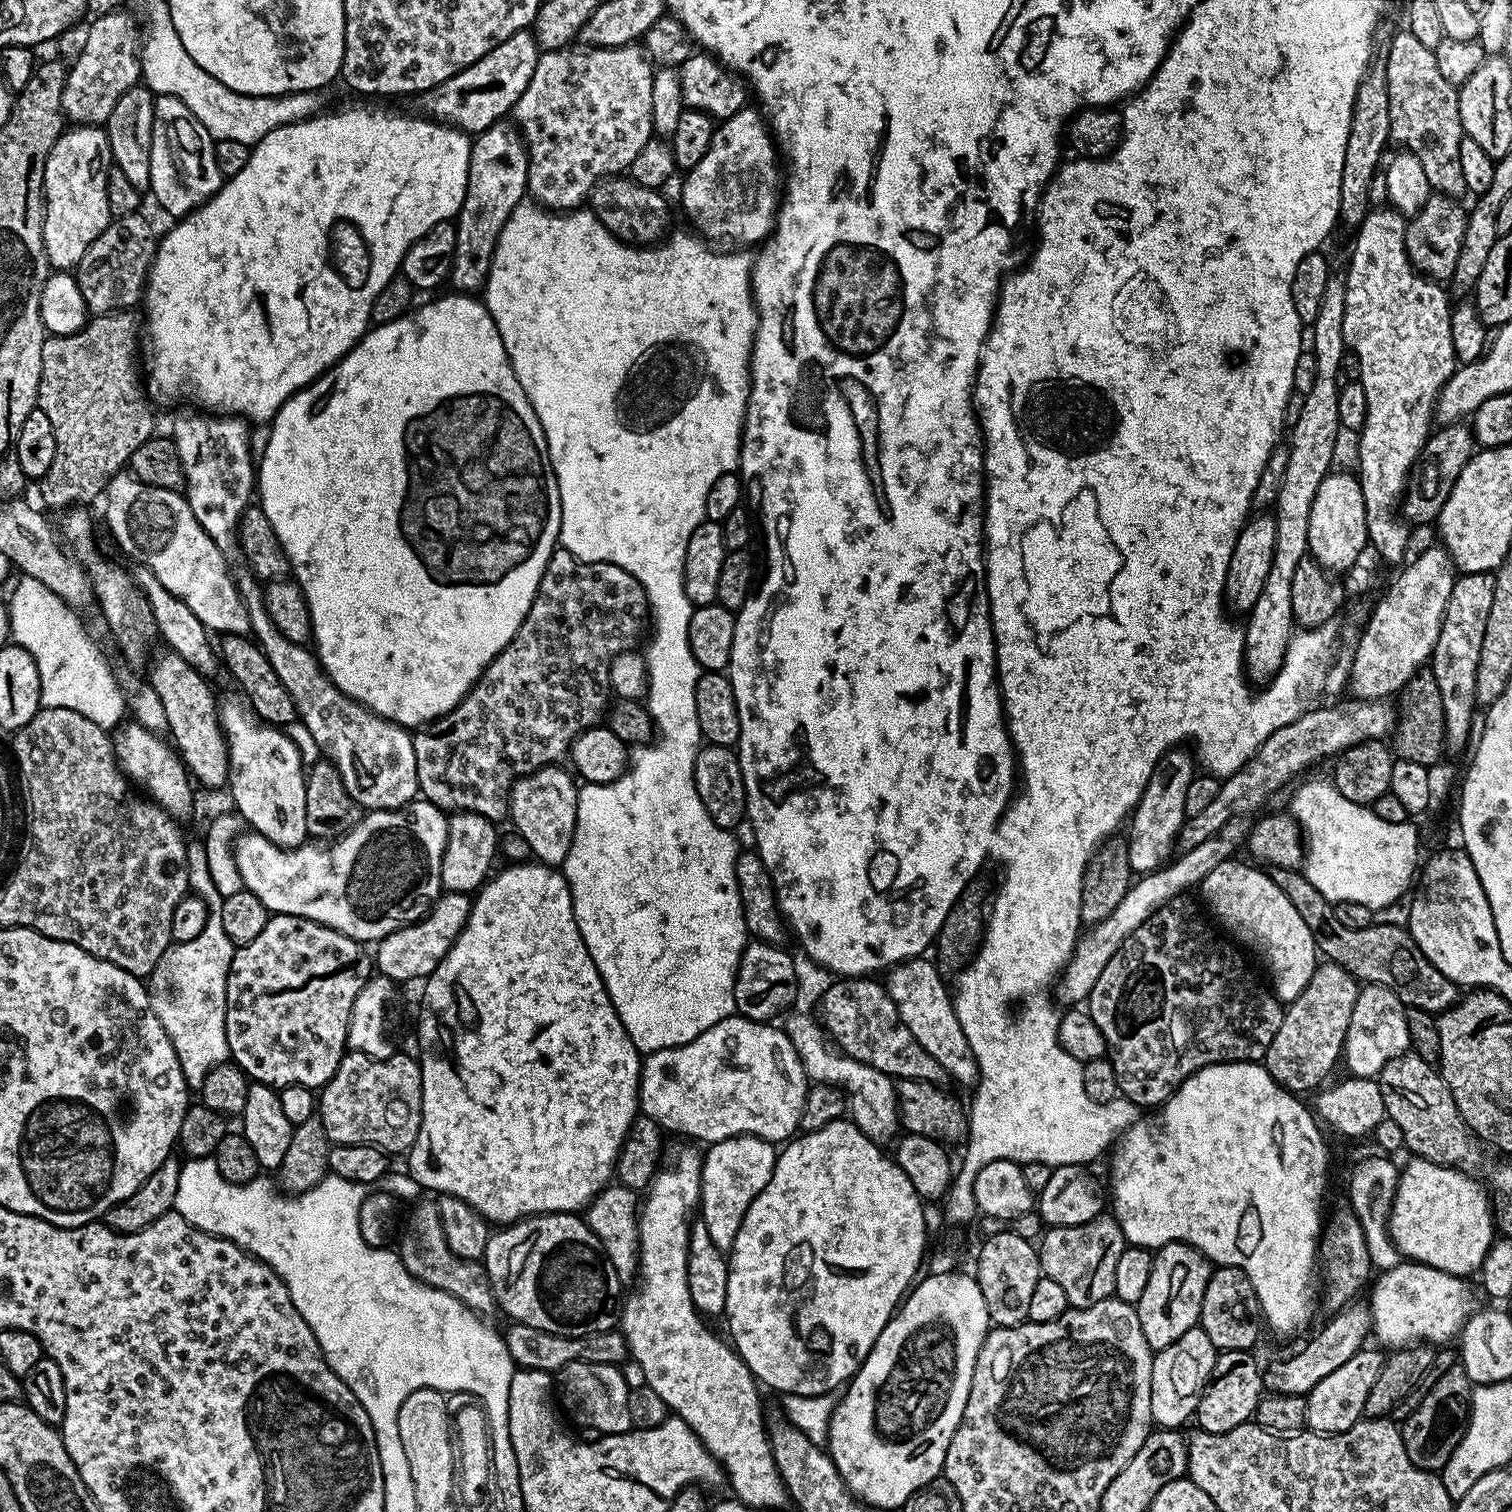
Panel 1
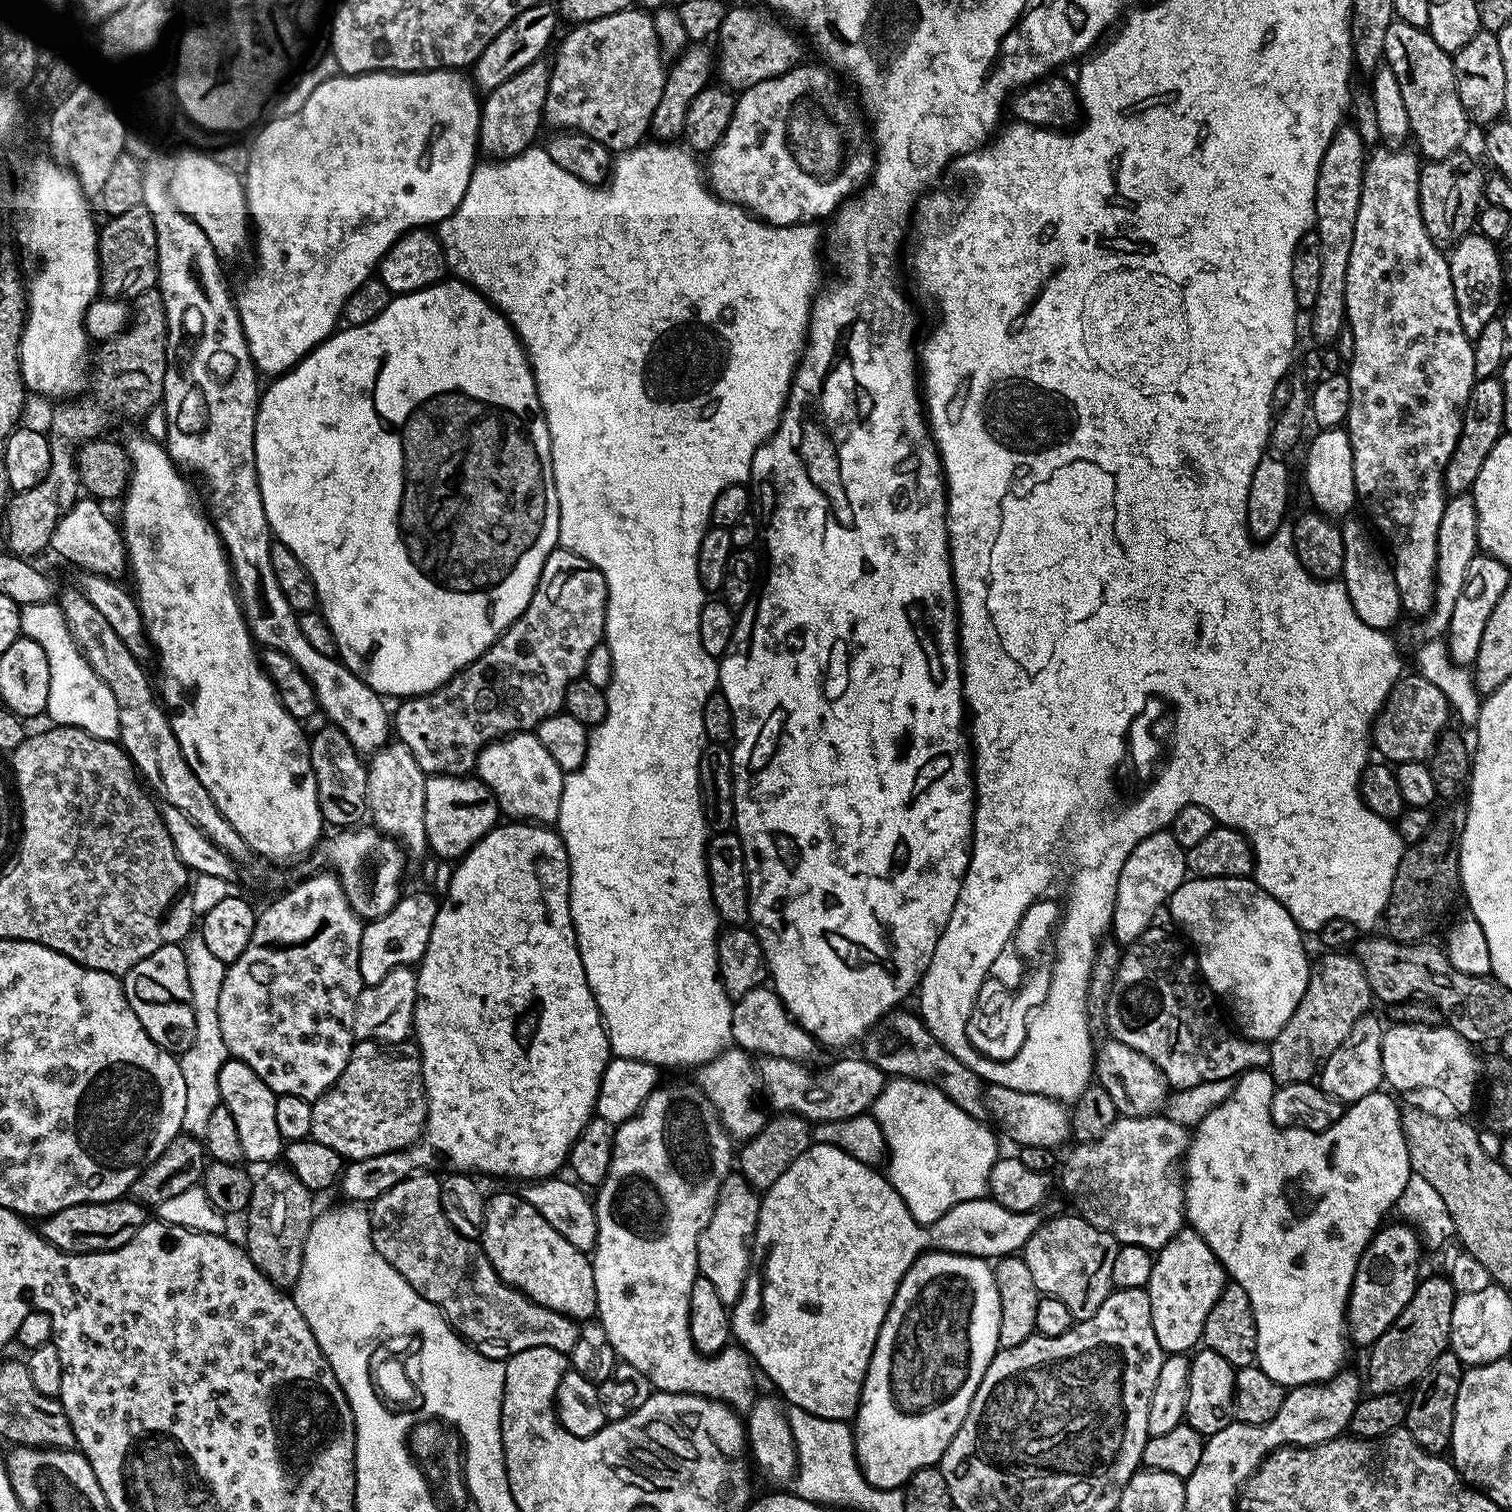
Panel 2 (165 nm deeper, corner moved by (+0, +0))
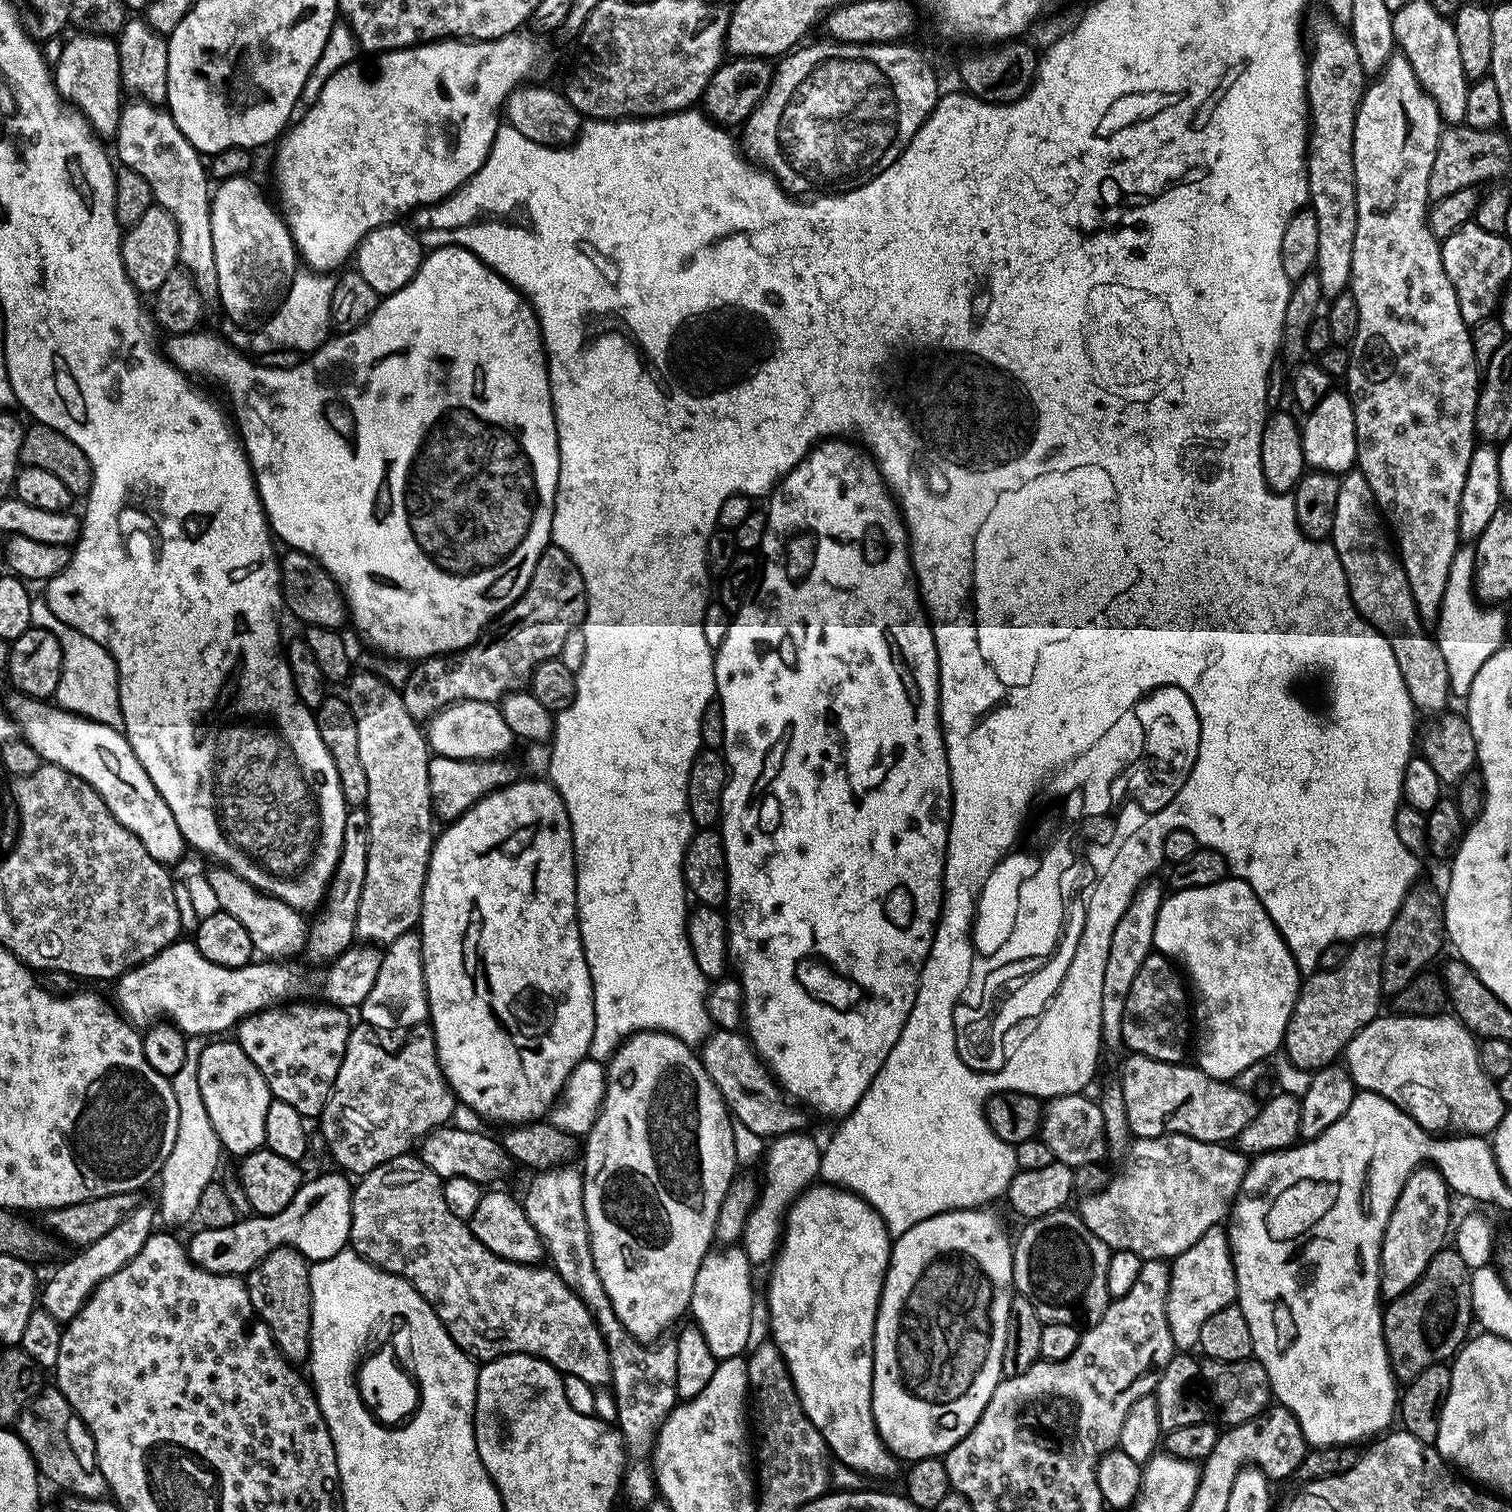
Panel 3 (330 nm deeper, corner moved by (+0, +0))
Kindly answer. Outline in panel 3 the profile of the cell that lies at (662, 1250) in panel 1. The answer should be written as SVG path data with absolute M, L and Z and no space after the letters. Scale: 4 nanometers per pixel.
M635 1032L628 1037L606 1064L607 1084L605 1098L601 1103L597 1120L586 1135L582 1144L582 1175L584 1177L584 1209L590 1234L590 1246L594 1254L594 1270L598 1270L598 1278L602 1278L602 1286L606 1286L606 1294L610 1294L610 1306L614 1306L614 1314L636 1340L656 1342L665 1335L664 1332L680 1315L689 1311L694 1290L694 1278L698 1275L698 1266L704 1261L704 1255L710 1251L716 1235L716 1219L722 1206L722 1198L728 1193L736 1172L736 1136L732 1133L734 1120L724 1105L722 1094L714 1086L710 1074L706 1074L704 1063L689 1045L683 1044L665 1032Z

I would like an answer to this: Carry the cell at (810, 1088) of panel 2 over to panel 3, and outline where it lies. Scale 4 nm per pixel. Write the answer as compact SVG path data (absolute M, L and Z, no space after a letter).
M717 1027L699 1045L698 1055L739 1127L741 1124L746 1131L767 1138L798 1132L805 1127L805 1109L785 1095L743 1031Z

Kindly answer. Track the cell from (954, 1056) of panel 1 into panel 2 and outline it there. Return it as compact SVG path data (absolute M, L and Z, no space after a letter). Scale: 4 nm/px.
M988 1084L984 1097L988 1103L991 1123L1001 1133L1004 1131L1016 1143L1016 1146L1046 1146L1056 1150L1059 1149L1059 1144L1070 1140L1072 1113L1065 1101L1033 1092L1014 1090L1010 1086L1001 1084Z

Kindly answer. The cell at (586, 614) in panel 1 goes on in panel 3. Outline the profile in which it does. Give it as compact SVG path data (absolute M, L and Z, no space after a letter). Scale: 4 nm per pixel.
M555 546L545 548L524 593L480 633L475 644L459 652L430 656L413 667L416 669L405 678L402 687L410 718L427 722L440 709L459 700L496 704L509 692L525 691L531 685L533 670L542 662L559 657L562 642L583 625L587 612L586 582L578 566L574 566L566 550Z

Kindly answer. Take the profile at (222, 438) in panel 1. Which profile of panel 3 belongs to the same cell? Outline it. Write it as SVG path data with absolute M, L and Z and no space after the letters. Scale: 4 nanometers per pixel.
M139 98L120 109L114 137L115 155L125 168L142 174L152 191L153 201L167 210L178 226L179 263L192 275L205 301L217 299L218 270L214 266L214 234L210 231L210 177L201 153L178 130L172 113Z

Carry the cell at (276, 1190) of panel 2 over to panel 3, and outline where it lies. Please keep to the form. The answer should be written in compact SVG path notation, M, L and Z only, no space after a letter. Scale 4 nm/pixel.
M275 1248L248 1273L246 1283L253 1313L259 1323L267 1324L276 1349L293 1365L307 1361L312 1348L312 1287L308 1277L309 1261L297 1248Z

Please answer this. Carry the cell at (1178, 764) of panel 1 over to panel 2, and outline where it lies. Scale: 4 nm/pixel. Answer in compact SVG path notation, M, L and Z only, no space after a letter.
M1161 830L1152 832L1126 858L1122 870L1118 874L1116 887L1116 901L1112 915L1111 935L1117 944L1127 946L1147 930L1153 927L1155 918L1167 905L1168 899L1178 890L1178 886L1186 879L1186 865L1184 862L1185 849L1174 842L1171 831Z

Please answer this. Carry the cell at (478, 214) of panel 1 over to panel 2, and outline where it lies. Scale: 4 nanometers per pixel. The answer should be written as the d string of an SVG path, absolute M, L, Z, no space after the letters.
M541 58L530 62L526 70L518 70L514 78L502 82L493 92L487 93L482 100L480 113L481 153L489 152L492 158L511 158L521 156L527 148L537 143L536 135L540 132L540 124L544 120L544 107L548 83L552 73L551 63Z

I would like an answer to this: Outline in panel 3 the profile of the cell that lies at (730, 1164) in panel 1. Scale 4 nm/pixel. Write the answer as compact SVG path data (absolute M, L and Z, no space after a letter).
M720 1246L710 1250L698 1266L698 1275L694 1278L690 1316L696 1327L702 1330L706 1346L710 1346L710 1354L714 1354L717 1362L744 1356L749 1347L754 1303L752 1273L754 1267L740 1246Z

